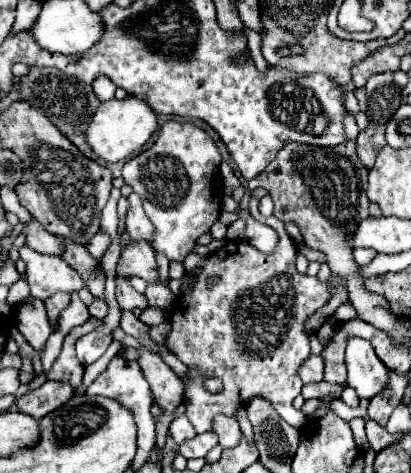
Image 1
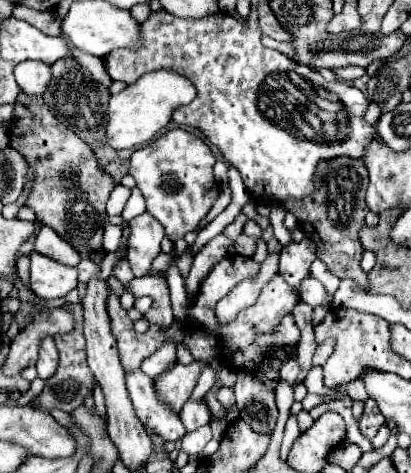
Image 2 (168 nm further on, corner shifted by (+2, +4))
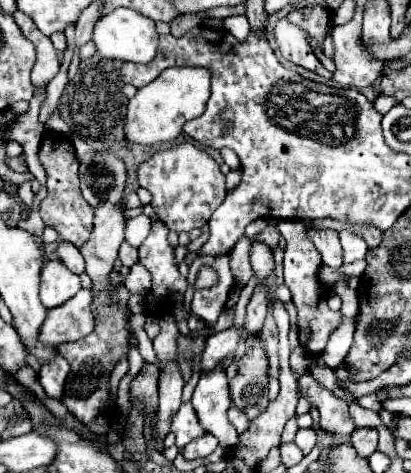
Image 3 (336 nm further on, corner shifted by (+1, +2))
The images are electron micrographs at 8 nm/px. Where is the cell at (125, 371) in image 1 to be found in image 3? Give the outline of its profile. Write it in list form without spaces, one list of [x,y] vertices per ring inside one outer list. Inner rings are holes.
[[[184,402],[180,406],[180,410],[174,414],[172,424],[170,424],[170,432],[174,432],[176,436],[176,446],[182,450],[190,440],[198,438],[200,434],[204,434],[206,430],[200,426],[200,422],[196,422],[196,412],[192,410],[190,402]]]

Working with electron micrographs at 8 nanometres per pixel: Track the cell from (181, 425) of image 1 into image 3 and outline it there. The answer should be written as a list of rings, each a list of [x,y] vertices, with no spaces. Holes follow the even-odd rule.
[[[216,366],[216,370],[210,370],[208,374],[200,376],[200,382],[192,396],[192,406],[196,410],[202,428],[214,434],[220,440],[222,448],[236,444],[238,432],[228,422],[226,416],[232,402],[230,402],[226,372],[222,366]]]

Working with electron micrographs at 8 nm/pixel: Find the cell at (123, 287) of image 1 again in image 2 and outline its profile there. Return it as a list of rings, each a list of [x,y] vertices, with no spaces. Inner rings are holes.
[[[21,92],[15,102],[13,116],[15,124],[9,130],[9,146],[17,150],[37,172],[33,194],[29,194],[27,206],[35,210],[37,218],[45,226],[53,228],[63,240],[81,252],[81,256],[101,248],[103,220],[107,216],[105,204],[115,188],[113,178],[97,168],[93,150],[73,130],[61,124],[41,98],[31,98]]]

